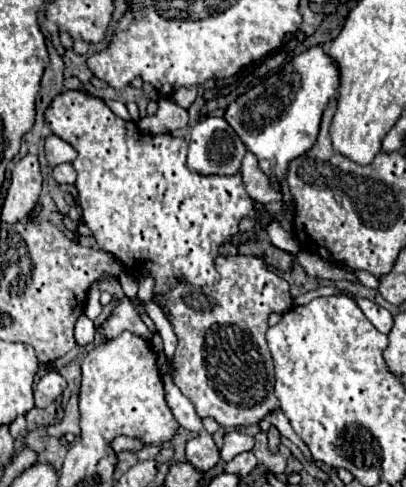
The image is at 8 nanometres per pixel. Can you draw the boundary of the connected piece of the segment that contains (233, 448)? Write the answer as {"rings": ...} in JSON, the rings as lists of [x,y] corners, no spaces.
{"rings":[[[236,430],[226,432],[224,434],[224,446],[220,448],[220,458],[222,458],[222,462],[230,462],[236,454],[252,450],[252,446],[254,446],[254,438],[252,436],[236,432]]]}

